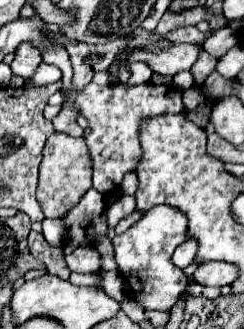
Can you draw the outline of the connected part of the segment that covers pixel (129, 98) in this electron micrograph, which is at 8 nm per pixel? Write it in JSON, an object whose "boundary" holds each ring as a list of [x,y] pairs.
{"boundary":[[[47,41],[45,45],[41,45],[37,49],[41,51],[41,57],[43,57],[45,63],[51,63],[51,65],[55,65],[63,71],[61,93],[63,93],[63,97],[67,93],[73,93],[75,109],[89,123],[89,131],[85,131],[83,137],[85,137],[85,145],[89,149],[89,157],[93,161],[93,187],[99,193],[109,195],[111,191],[119,189],[125,173],[137,169],[139,155],[141,155],[141,145],[139,145],[139,139],[137,139],[139,123],[147,117],[153,117],[153,115],[183,113],[181,91],[171,87],[171,85],[153,85],[153,83],[143,83],[143,85],[135,85],[135,87],[129,87],[129,89],[123,83],[105,85],[105,87],[89,83],[81,91],[81,89],[75,89],[71,85],[73,69],[71,69],[71,61],[69,61],[69,55],[67,55],[63,45]]]}

